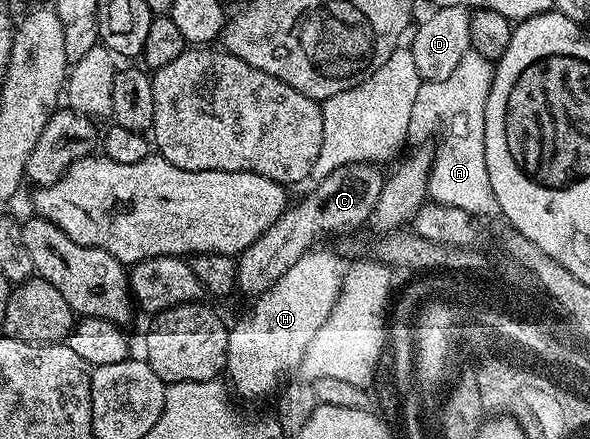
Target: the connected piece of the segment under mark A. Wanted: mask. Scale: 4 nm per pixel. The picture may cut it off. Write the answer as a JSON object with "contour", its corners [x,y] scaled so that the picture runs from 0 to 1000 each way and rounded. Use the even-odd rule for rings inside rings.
{"contour":[[[798,114],[780,132],[773,159],[766,159],[759,178],[720,185],[705,214],[705,235],[698,239],[693,317],[715,333],[727,310],[742,301],[742,337],[734,339],[736,376],[729,383],[727,453],[739,465],[786,478],[805,497],[846,490],[820,360],[820,251],[836,175],[832,137]]]}

